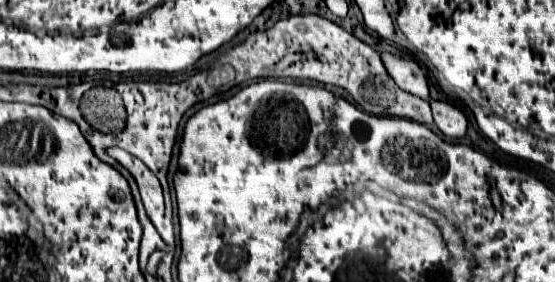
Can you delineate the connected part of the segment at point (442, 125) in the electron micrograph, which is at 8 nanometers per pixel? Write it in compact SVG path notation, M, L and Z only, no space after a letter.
M432 100L432 114L438 130L448 138L462 138L466 134L466 116L444 100Z

